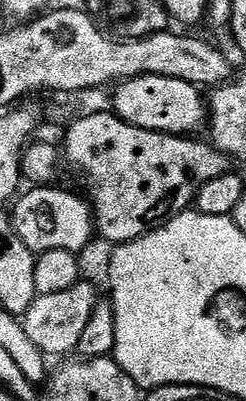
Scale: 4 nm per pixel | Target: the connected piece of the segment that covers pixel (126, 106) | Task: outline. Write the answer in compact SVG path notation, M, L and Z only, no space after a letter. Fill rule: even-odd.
M135 76L117 83L115 88L116 97L113 98L111 107L115 115L135 128L167 132L169 136L184 136L199 133L196 131L203 124L205 127L209 123L210 108L206 103L205 93L197 85L182 82L182 78Z

